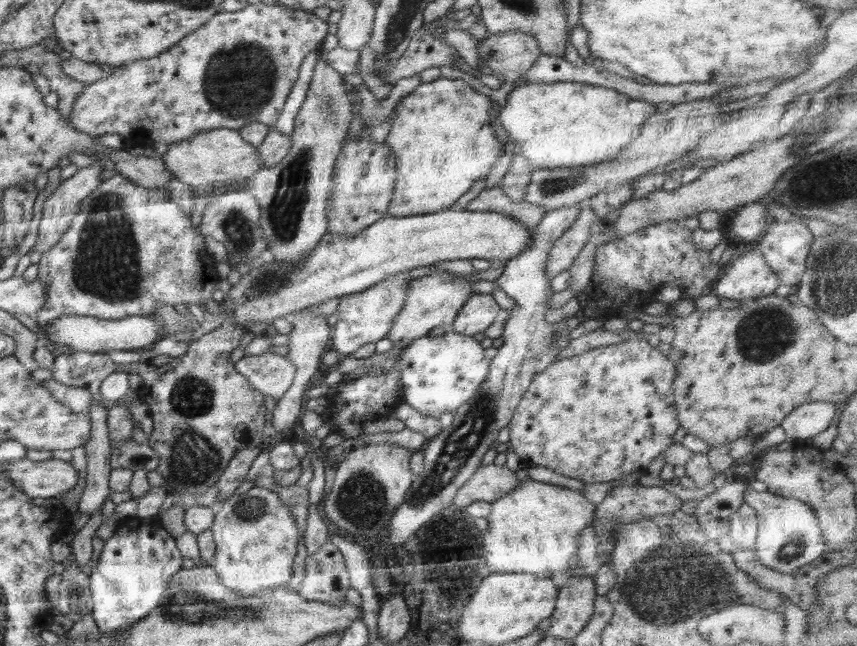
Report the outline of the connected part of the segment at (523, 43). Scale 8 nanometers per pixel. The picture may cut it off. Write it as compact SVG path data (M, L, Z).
M503 31L498 34L490 33L486 38L478 39L477 47L477 54L480 54L480 58L482 58L482 64L488 66L488 68L492 68L492 70L499 73L499 76L503 75L507 79L502 83L500 88L495 90L491 89L486 86L480 78L476 78L470 72L463 72L452 66L440 67L440 75L452 80L463 79L471 88L479 94L490 97L496 102L495 104L498 104L500 107L504 107L508 94L518 85L517 81L525 76L529 68L536 62L536 59L543 53L537 40L531 34L520 31Z

